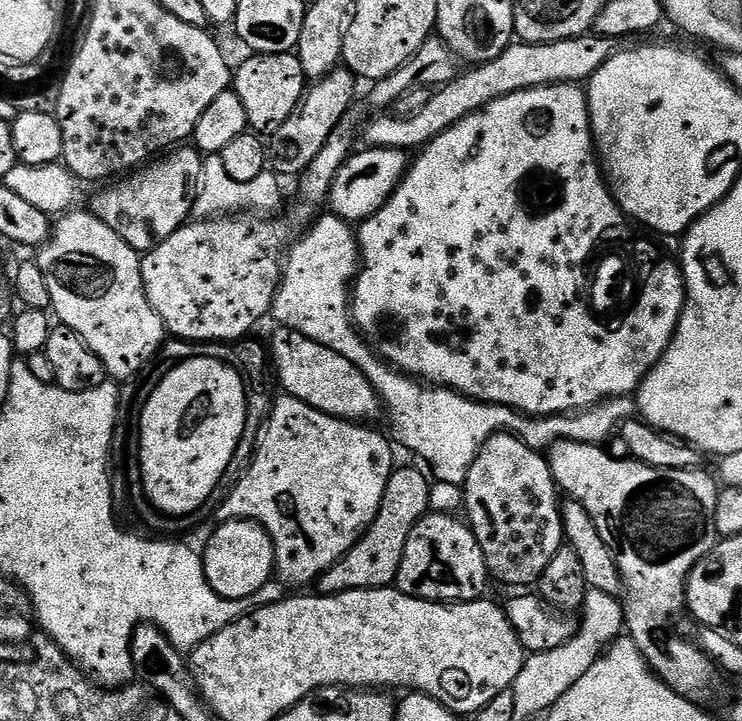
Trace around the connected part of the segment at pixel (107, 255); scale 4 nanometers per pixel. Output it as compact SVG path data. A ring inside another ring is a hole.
M73 210L61 215L55 221L47 240L40 245L34 259L46 278L46 287L50 290L51 311L56 312L55 319L63 327L74 330L98 354L102 366L113 381L128 380L136 376L148 364L148 359L160 348L166 337L162 318L150 306L144 293L142 270L140 269L141 253L135 252L106 222L102 222L91 211Z

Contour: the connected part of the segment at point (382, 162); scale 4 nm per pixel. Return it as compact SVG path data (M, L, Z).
M371 146L365 147L361 150L353 151L348 160L338 170L338 174L332 183L332 189L328 192L326 201L331 215L338 216L342 220L349 222L363 222L371 218L371 216L378 210L382 210L382 206L394 194L394 190L404 180L404 176L408 173L408 165L410 163L410 156L407 151L399 148L373 148Z

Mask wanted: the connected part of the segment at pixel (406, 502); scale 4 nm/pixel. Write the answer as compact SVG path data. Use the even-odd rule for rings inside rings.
M397 467L393 471L382 506L374 522L365 530L364 537L333 568L320 575L318 588L323 595L336 596L340 592L395 585L396 575L402 566L402 554L406 554L406 542L410 542L414 526L429 511L432 488L428 485L429 477L425 476L416 468Z

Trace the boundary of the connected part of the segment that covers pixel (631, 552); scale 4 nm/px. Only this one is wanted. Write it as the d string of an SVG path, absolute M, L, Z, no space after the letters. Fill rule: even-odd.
M557 439L555 443L546 452L546 459L552 477L556 480L556 487L565 497L577 500L585 508L602 541L616 559L623 587L628 594L628 600L623 605L627 635L636 644L636 649L640 651L649 669L668 687L693 704L707 705L707 700L715 694L716 687L720 684L721 673L717 664L691 639L688 641L680 636L667 636L664 633L664 619L685 611L688 576L694 566L702 558L706 558L706 554L710 554L710 550L718 543L714 526L717 481L712 481L704 470L658 470L631 458L617 458L611 451L595 444L561 439Z

